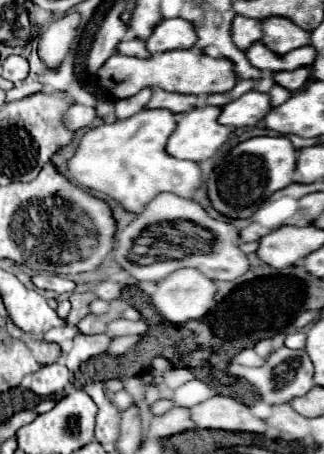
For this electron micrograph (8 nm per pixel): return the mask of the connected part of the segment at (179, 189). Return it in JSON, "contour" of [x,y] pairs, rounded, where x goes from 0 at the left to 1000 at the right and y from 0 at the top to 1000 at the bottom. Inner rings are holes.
{"contour":[[[441,238],[392,264],[269,286],[231,330],[231,344],[213,352],[213,383],[225,401],[373,445],[380,458],[404,467],[441,467],[448,454],[497,423],[596,436],[602,419],[620,410],[614,361],[528,348],[528,339],[515,339],[515,304],[534,295],[540,269],[546,260],[528,242]]]}

